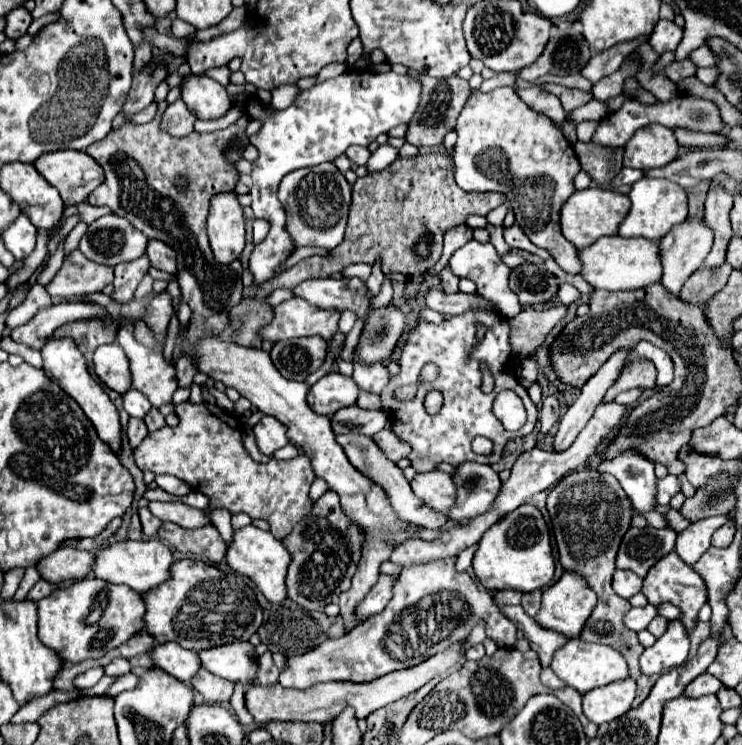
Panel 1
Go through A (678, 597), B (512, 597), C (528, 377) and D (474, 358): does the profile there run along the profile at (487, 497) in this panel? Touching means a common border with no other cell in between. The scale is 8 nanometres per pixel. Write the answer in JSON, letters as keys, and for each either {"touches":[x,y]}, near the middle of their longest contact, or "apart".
{"A":"apart","B":"apart","C":"apart","D":{"touches":[475,461]}}

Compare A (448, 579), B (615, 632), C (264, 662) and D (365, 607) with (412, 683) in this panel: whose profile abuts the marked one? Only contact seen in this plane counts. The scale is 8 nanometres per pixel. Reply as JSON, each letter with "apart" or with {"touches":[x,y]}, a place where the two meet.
{"A":{"touches":[371,680]},"B":"apart","C":{"touches":[266,686]},"D":"apart"}

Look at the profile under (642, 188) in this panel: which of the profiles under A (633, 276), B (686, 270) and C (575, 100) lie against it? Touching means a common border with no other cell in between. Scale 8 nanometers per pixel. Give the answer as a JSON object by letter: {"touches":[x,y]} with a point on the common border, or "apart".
{"A":{"touches":[637,236]},"B":{"touches":[672,228]},"C":"apart"}

